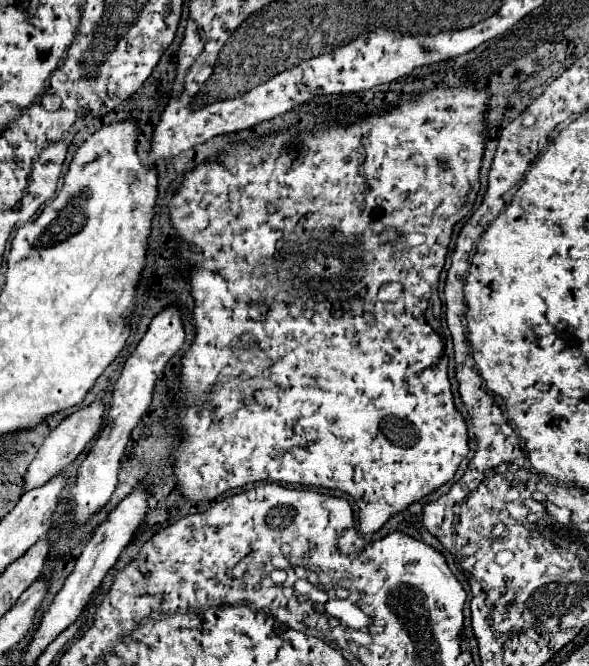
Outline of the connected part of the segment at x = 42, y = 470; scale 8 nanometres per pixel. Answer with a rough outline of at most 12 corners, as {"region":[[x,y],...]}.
{"region":[[102,402],[64,418],[24,474],[24,490],[58,476],[100,432]]}

